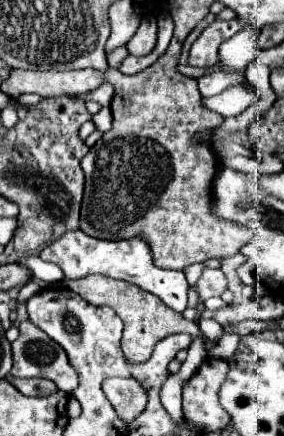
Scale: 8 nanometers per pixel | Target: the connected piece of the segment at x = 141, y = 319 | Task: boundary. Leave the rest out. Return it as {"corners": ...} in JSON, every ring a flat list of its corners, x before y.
{"corners":[[85,275,81,279,63,279,61,281,67,289,79,293,83,299,87,299,93,305,109,305,115,309,115,313,121,317,125,329,123,329,123,339,121,339,121,349,125,353,125,358,130,363,142,363,147,361,153,352,153,347,165,339,167,335,173,333,190,333,194,336,202,335,199,327,193,321,183,319,181,313,171,311,161,299,155,299,155,295,147,295,143,289,123,283,117,279,109,279,105,275]]}

